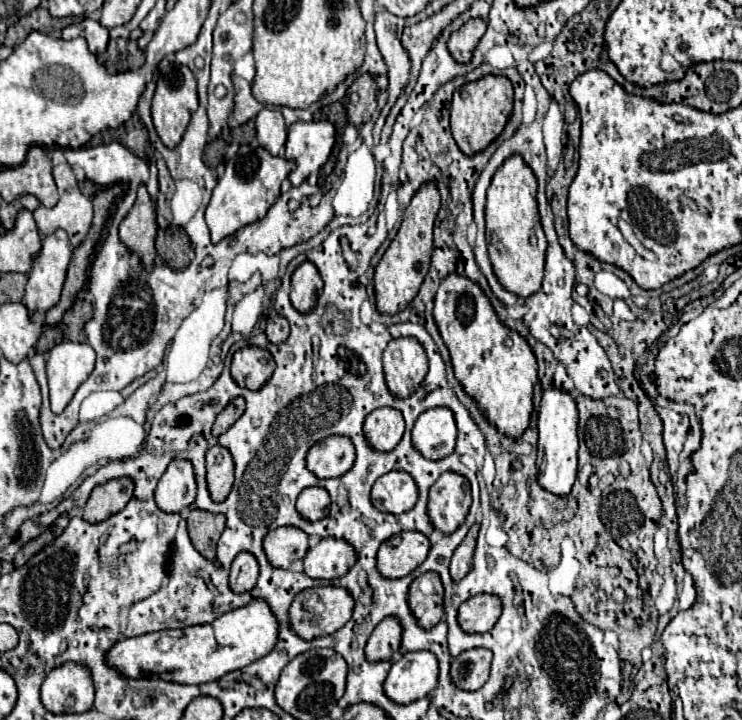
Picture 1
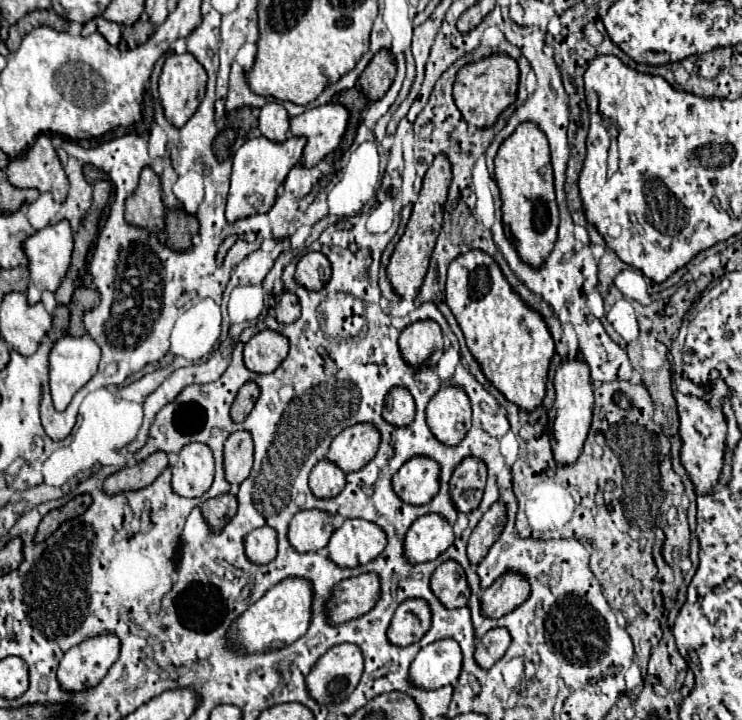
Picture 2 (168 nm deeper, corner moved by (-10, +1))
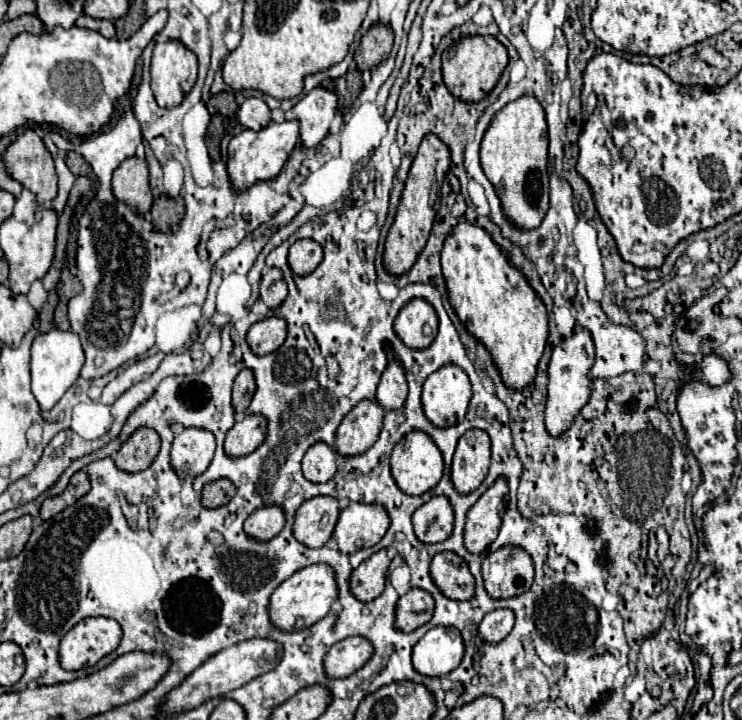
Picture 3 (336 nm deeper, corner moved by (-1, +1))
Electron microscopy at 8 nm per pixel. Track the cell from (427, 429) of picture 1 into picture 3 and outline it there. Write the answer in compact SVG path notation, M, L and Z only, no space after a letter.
M443 365L423 383L423 409L437 427L451 427L463 421L471 399L471 381L457 365Z

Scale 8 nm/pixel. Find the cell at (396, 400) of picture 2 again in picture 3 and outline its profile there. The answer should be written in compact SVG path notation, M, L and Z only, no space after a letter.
M391 359L377 387L377 403L389 411L401 409L401 405L405 403L405 397L407 397L405 369L397 359Z

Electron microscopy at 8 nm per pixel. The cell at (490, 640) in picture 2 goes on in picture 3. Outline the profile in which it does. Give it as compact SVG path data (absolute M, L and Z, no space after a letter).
M495 609L495 611L487 613L485 619L481 621L479 635L481 635L481 639L485 639L489 643L497 643L511 633L513 623L515 623L515 617L513 617L511 609Z

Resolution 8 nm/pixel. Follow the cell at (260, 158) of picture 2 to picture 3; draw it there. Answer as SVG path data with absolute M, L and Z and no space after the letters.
M271 121L261 131L245 129L239 135L235 135L229 143L229 163L227 163L227 171L233 185L237 189L247 189L255 181L277 177L283 163L289 159L297 139L299 139L299 121L283 121L283 123Z

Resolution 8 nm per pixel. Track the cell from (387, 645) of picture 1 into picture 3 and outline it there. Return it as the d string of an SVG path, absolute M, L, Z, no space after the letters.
M409 589L409 593L405 593L397 603L397 619L395 619L397 629L409 633L429 623L433 617L433 607L435 607L435 601L429 591Z

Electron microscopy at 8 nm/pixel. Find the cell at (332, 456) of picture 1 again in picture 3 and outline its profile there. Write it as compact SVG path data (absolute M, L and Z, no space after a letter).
M373 399L359 401L341 421L337 429L335 451L339 455L359 455L365 453L377 439L383 427L385 409Z

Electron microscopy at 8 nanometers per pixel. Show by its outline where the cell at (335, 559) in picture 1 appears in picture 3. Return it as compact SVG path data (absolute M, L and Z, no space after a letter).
M351 503L341 511L333 539L343 553L355 553L365 547L373 547L387 533L389 515L381 505Z

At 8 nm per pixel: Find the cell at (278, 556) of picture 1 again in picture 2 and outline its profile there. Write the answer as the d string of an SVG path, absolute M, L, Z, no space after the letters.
M318 509L300 511L290 521L288 541L298 553L316 553L324 549L332 535L332 519Z

